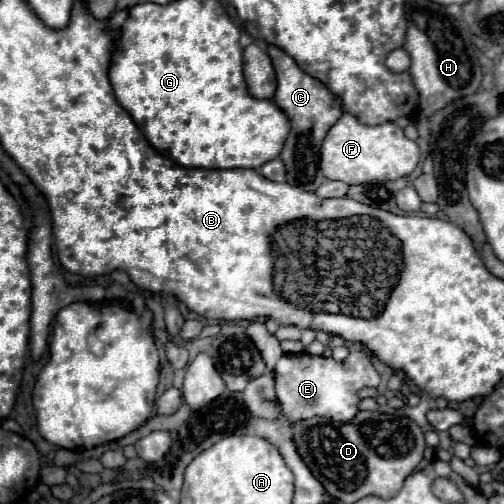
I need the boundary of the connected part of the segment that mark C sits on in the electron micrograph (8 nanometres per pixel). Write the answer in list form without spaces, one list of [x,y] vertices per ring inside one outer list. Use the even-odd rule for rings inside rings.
[[[268,46],[268,54],[272,58],[276,78],[278,78],[278,90],[274,94],[274,104],[290,118],[290,126],[292,126],[292,130],[286,138],[284,150],[280,152],[280,158],[286,166],[286,178],[290,184],[294,184],[298,188],[316,190],[322,184],[322,182],[318,182],[320,146],[322,146],[322,140],[324,140],[328,128],[342,116],[340,100],[336,96],[332,96],[328,92],[328,88],[324,88],[324,84],[320,84],[316,78],[302,72],[284,50],[280,50],[276,46]]]

